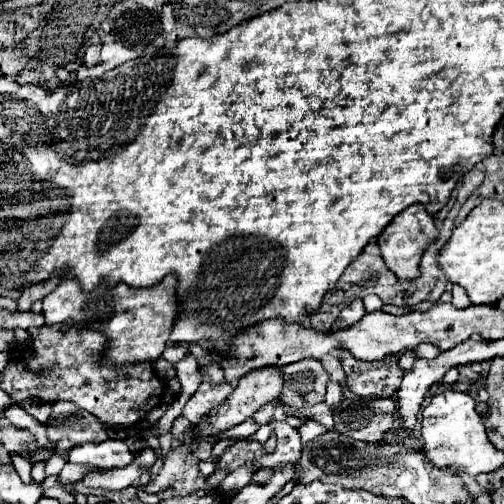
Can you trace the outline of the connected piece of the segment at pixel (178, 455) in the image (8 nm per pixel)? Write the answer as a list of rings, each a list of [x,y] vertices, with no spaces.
[[[181,444],[173,448],[164,459],[159,474],[155,474],[147,482],[145,492],[159,494],[171,488],[175,496],[183,498],[197,492],[199,488],[205,488],[205,476],[199,472],[199,462],[201,460],[193,454],[191,444]]]

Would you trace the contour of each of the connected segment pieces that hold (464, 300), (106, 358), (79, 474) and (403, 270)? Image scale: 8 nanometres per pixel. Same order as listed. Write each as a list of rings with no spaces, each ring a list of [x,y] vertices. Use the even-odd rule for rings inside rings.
[[[453,284],[451,292],[453,292],[453,306],[457,306],[457,308],[469,308],[471,306],[471,300],[469,300],[467,292],[459,284]]]
[[[167,274],[159,284],[149,288],[131,288],[123,282],[115,286],[107,286],[101,282],[93,292],[85,292],[77,280],[67,278],[51,294],[45,296],[43,316],[47,324],[77,320],[81,328],[95,328],[105,336],[109,336],[109,346],[107,352],[103,354],[103,364],[111,368],[123,364],[135,364],[135,362],[155,362],[165,350],[167,338],[179,314],[175,284],[177,284],[175,274]],[[119,314],[127,314],[127,326],[113,328],[111,322]]]
[[[65,464],[65,468],[61,470],[61,474],[59,474],[59,480],[63,482],[63,484],[73,484],[73,482],[79,482],[79,480],[83,480],[83,476],[87,474],[87,472],[99,472],[101,468],[97,468],[97,466],[91,466],[91,464]]]
[[[413,204],[411,208],[405,208],[399,216],[395,216],[395,220],[391,220],[391,224],[377,238],[377,244],[381,248],[381,256],[383,256],[385,264],[387,264],[387,268],[399,280],[413,280],[413,278],[419,276],[419,262],[421,262],[423,252],[435,240],[437,240],[435,220],[427,216],[427,210],[423,208],[423,204],[417,204],[417,206]]]

